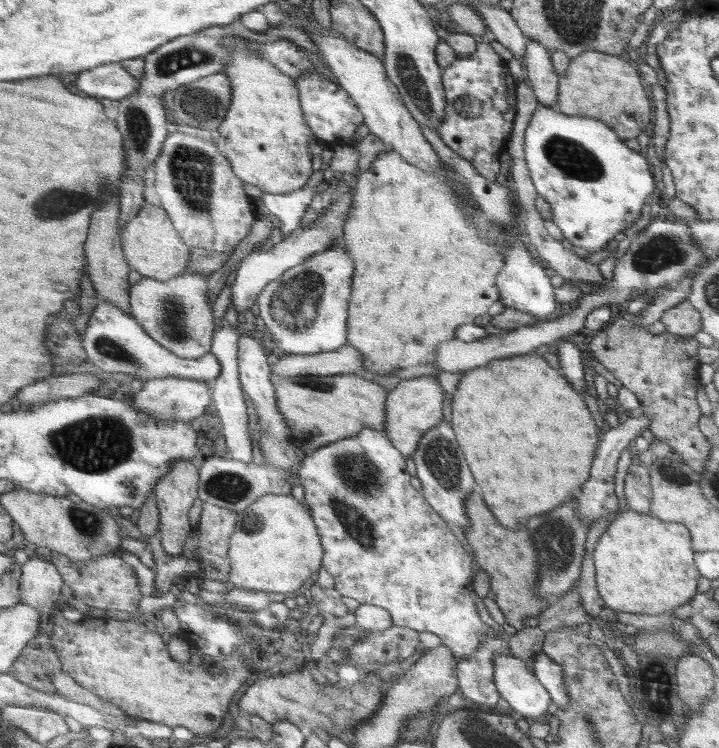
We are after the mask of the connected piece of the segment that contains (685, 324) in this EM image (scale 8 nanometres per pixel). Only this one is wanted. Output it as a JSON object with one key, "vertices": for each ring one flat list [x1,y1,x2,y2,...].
{"vertices":[[688,300,668,309,659,321,666,326,666,331,670,334,679,334,684,337,694,336,697,331,703,329,703,316]]}

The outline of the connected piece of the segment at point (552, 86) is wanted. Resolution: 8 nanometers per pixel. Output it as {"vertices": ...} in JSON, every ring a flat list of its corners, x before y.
{"vertices":[[527,40,523,70,539,104,555,109,559,97,559,74,544,44]]}

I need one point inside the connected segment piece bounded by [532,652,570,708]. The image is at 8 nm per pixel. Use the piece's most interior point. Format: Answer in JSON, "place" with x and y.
{"place":[549,673]}

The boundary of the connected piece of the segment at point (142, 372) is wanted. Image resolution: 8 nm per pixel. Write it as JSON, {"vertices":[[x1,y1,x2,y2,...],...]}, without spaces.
{"vertices":[[102,298,90,318,85,332,84,346,91,361,105,373,134,375,144,382,178,377,215,383,224,371,223,362,216,354,210,352,199,359,182,358,175,351,160,344,133,315]]}

